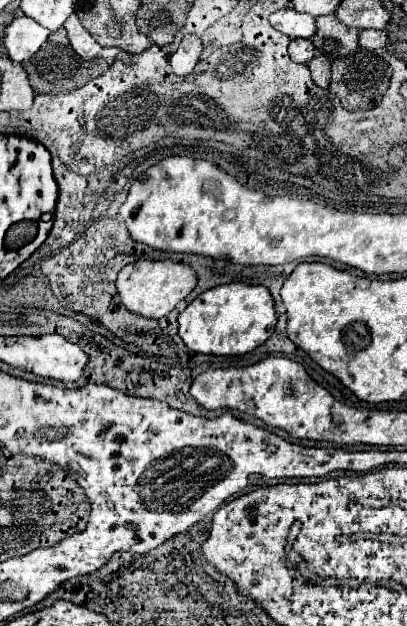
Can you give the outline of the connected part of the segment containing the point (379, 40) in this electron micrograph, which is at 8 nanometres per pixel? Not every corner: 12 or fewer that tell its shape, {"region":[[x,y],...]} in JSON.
{"region":[[361,30],[359,44],[367,50],[387,46],[383,30]]}

